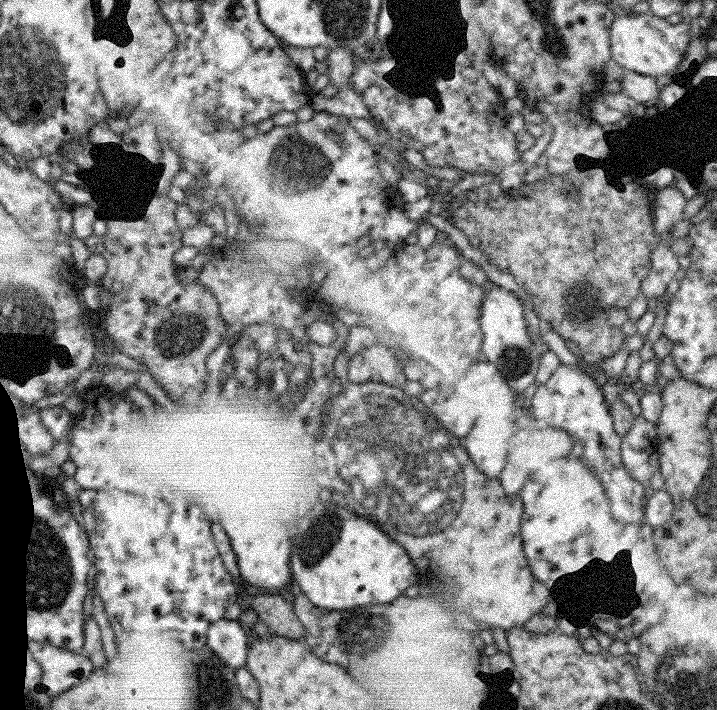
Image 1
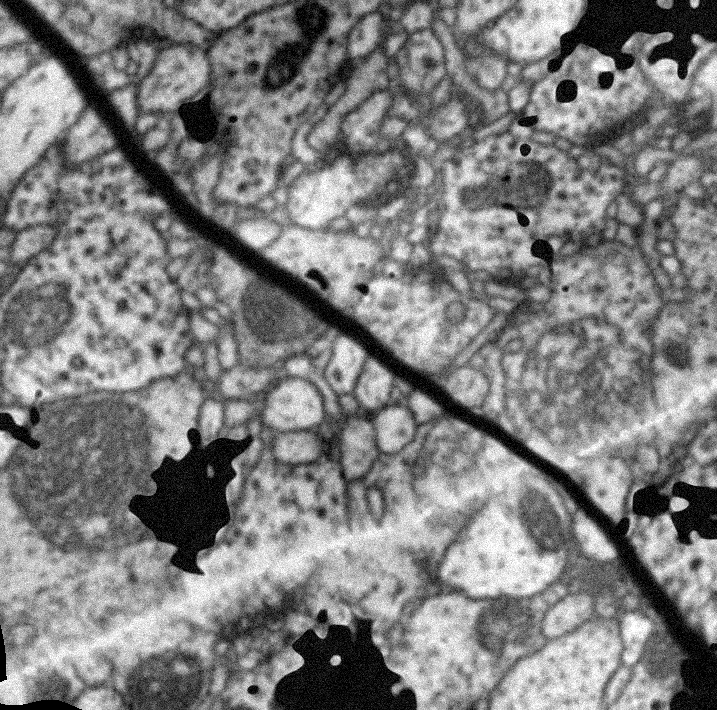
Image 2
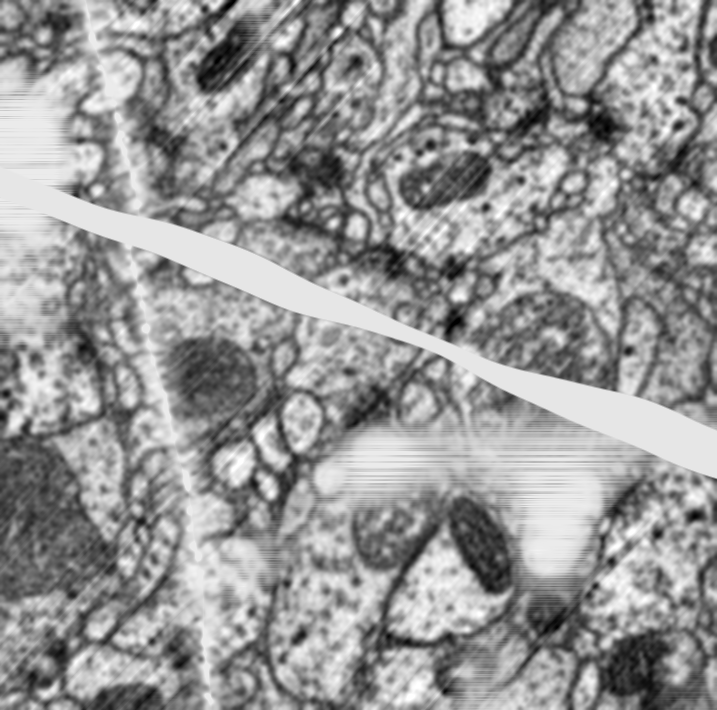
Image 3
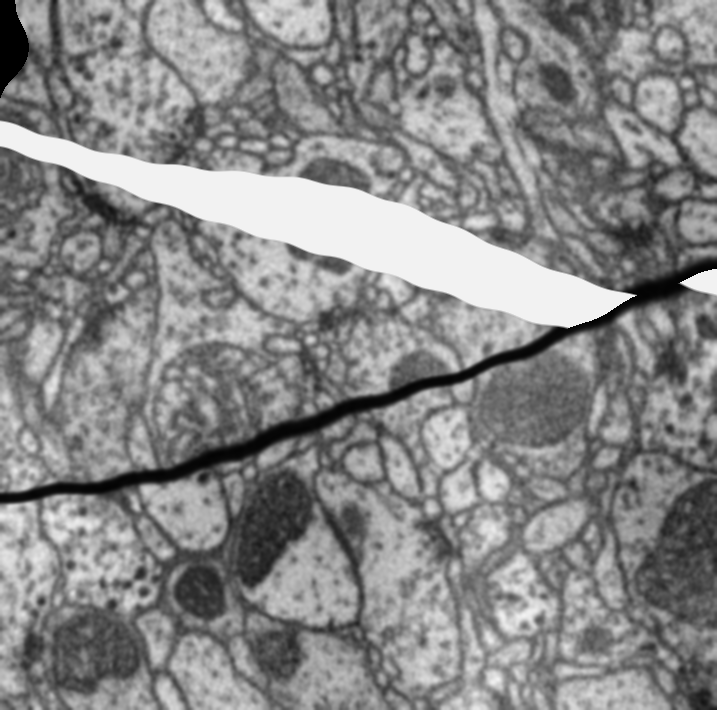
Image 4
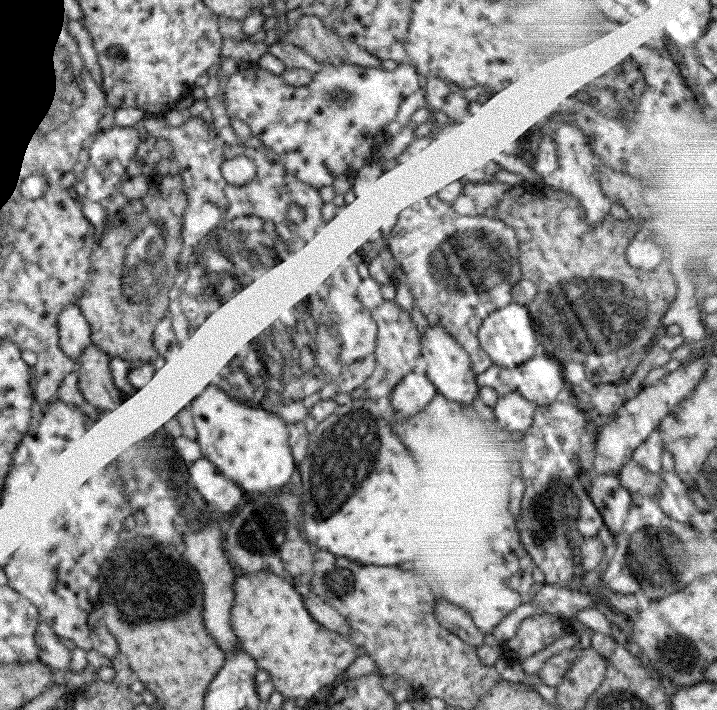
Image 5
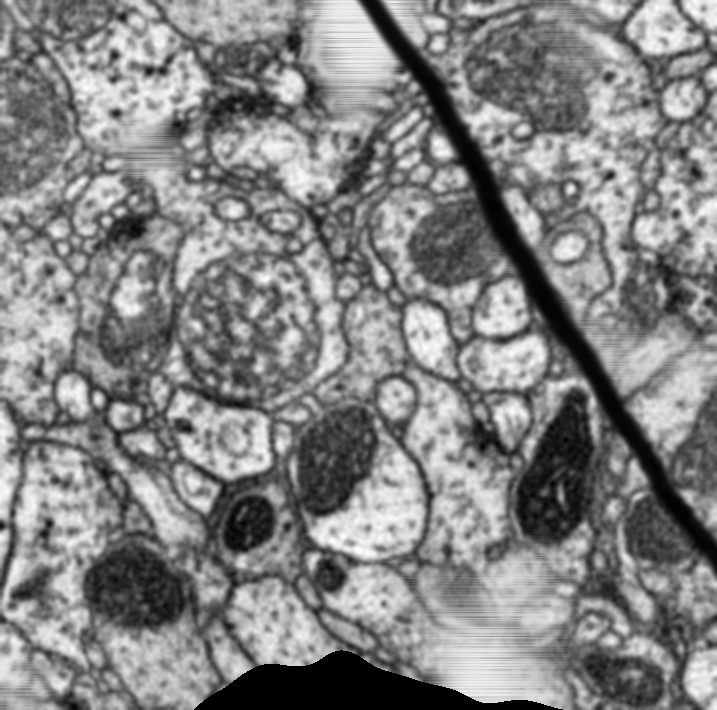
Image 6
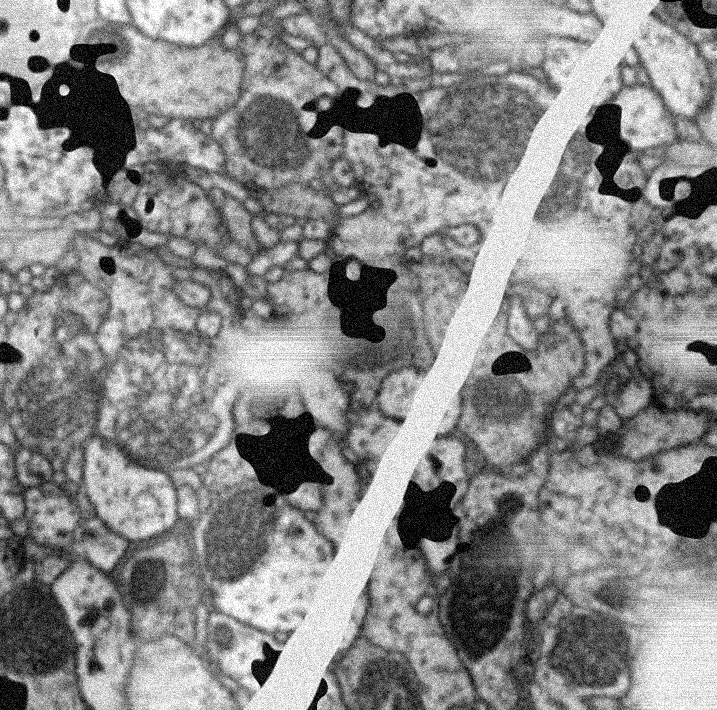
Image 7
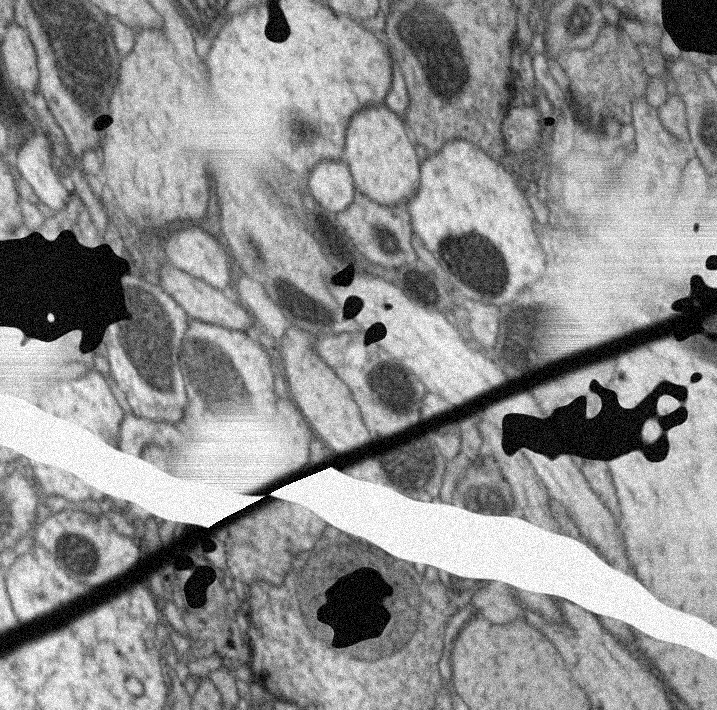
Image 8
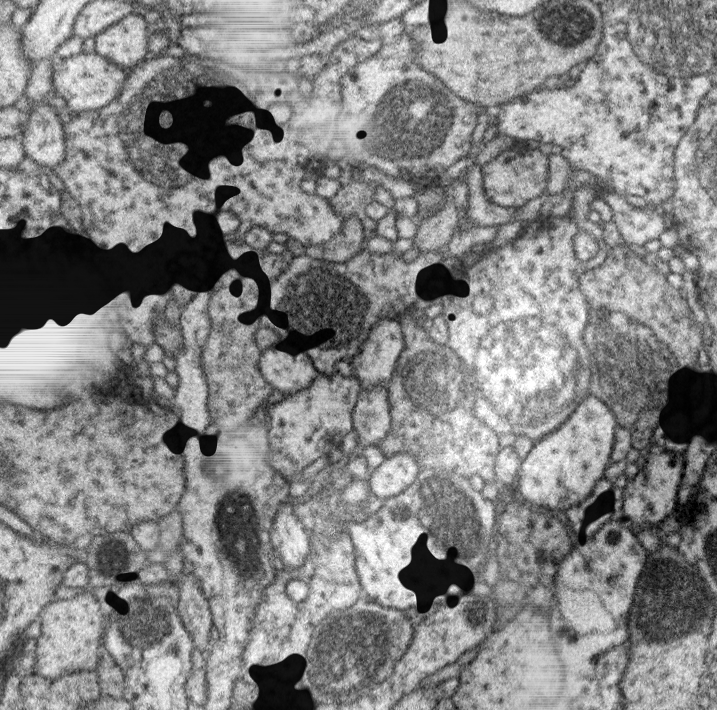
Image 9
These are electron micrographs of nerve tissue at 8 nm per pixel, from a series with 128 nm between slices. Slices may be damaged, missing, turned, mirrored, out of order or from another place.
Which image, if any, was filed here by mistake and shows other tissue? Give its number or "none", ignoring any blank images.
8

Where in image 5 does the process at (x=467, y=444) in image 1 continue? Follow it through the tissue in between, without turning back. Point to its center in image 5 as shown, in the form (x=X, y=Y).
(x=449, y=368)

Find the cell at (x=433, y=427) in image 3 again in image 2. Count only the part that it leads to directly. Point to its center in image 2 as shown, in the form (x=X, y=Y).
(x=489, y=358)

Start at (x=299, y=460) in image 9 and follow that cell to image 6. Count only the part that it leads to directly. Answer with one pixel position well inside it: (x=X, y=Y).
(x=519, y=364)

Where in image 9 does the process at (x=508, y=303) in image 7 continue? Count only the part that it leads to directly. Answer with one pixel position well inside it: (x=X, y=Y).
(x=231, y=498)

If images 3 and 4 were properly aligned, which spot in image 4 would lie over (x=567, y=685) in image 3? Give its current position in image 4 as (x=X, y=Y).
(x=178, y=675)

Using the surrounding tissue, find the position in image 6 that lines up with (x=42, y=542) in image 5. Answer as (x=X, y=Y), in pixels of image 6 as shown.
(x=29, y=565)

